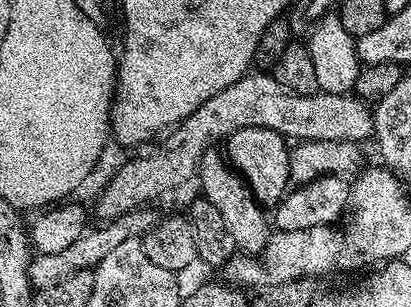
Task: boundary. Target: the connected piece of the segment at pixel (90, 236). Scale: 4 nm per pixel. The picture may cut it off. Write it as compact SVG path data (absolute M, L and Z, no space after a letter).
M151 208L130 210L121 216L110 219L106 224L100 225L103 226L100 230L88 229L80 238L73 240L73 244L69 244L69 248L65 248L62 252L35 254L29 264L32 287L36 291L53 288L53 284L61 284L61 280L69 280L69 276L73 276L77 272L82 270L94 271L95 266L101 264L101 260L105 260L105 256L109 256L109 252L114 252L125 240L142 239L143 235L148 234L154 228L156 221L157 214L154 214Z

